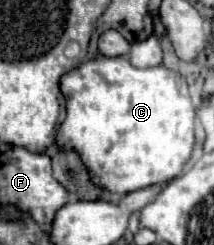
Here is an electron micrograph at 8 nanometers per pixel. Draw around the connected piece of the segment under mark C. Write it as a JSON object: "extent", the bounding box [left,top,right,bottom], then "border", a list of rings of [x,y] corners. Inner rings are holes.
{"extent":[57,56,195,194],"border":[[[101,56],[63,74],[59,88],[67,100],[67,116],[57,132],[57,146],[59,150],[75,150],[99,188],[111,194],[127,194],[173,180],[187,166],[195,144],[195,106],[187,80],[179,72],[165,66],[135,68],[125,56]]]}

